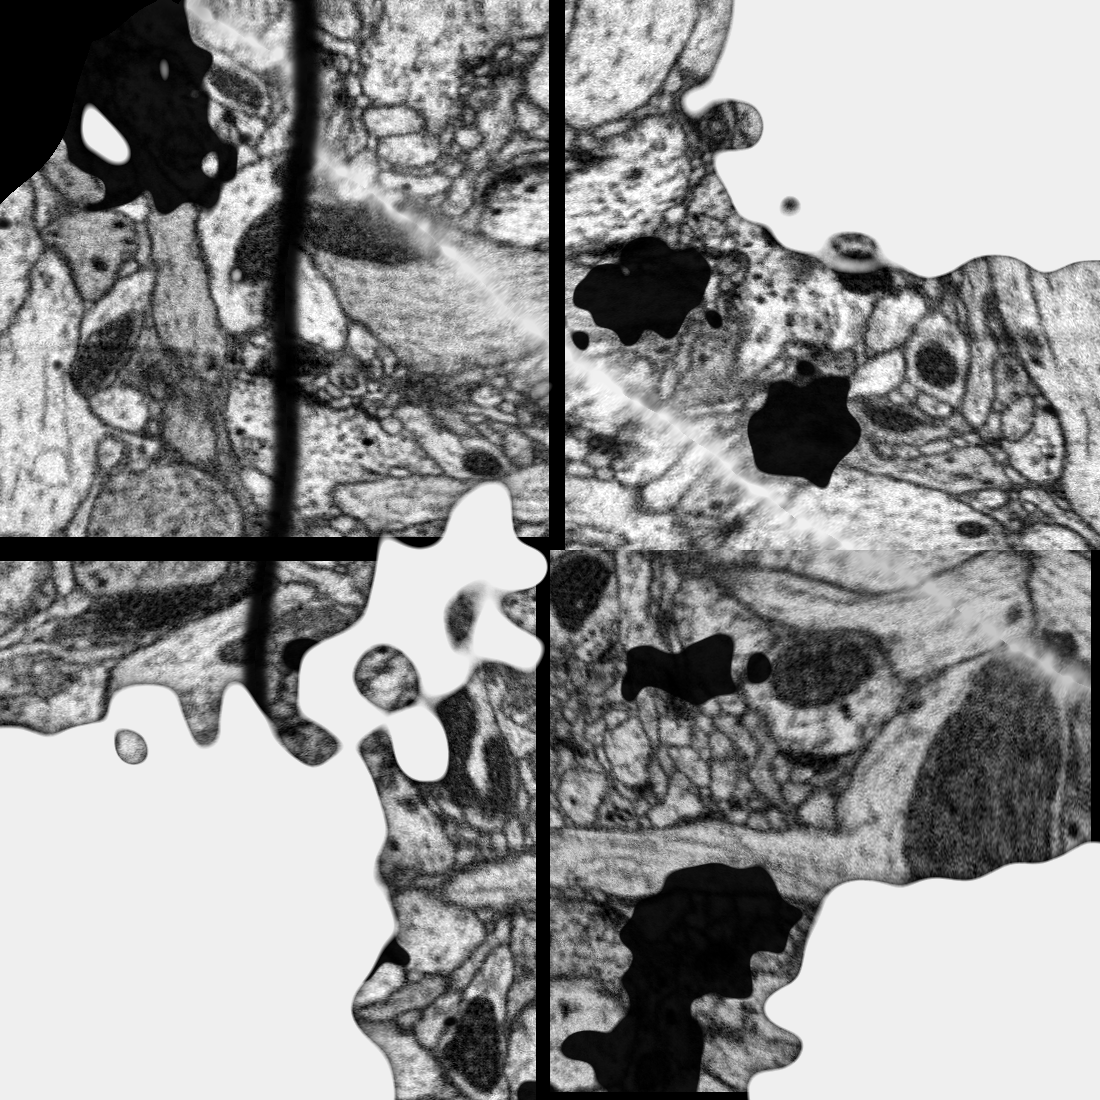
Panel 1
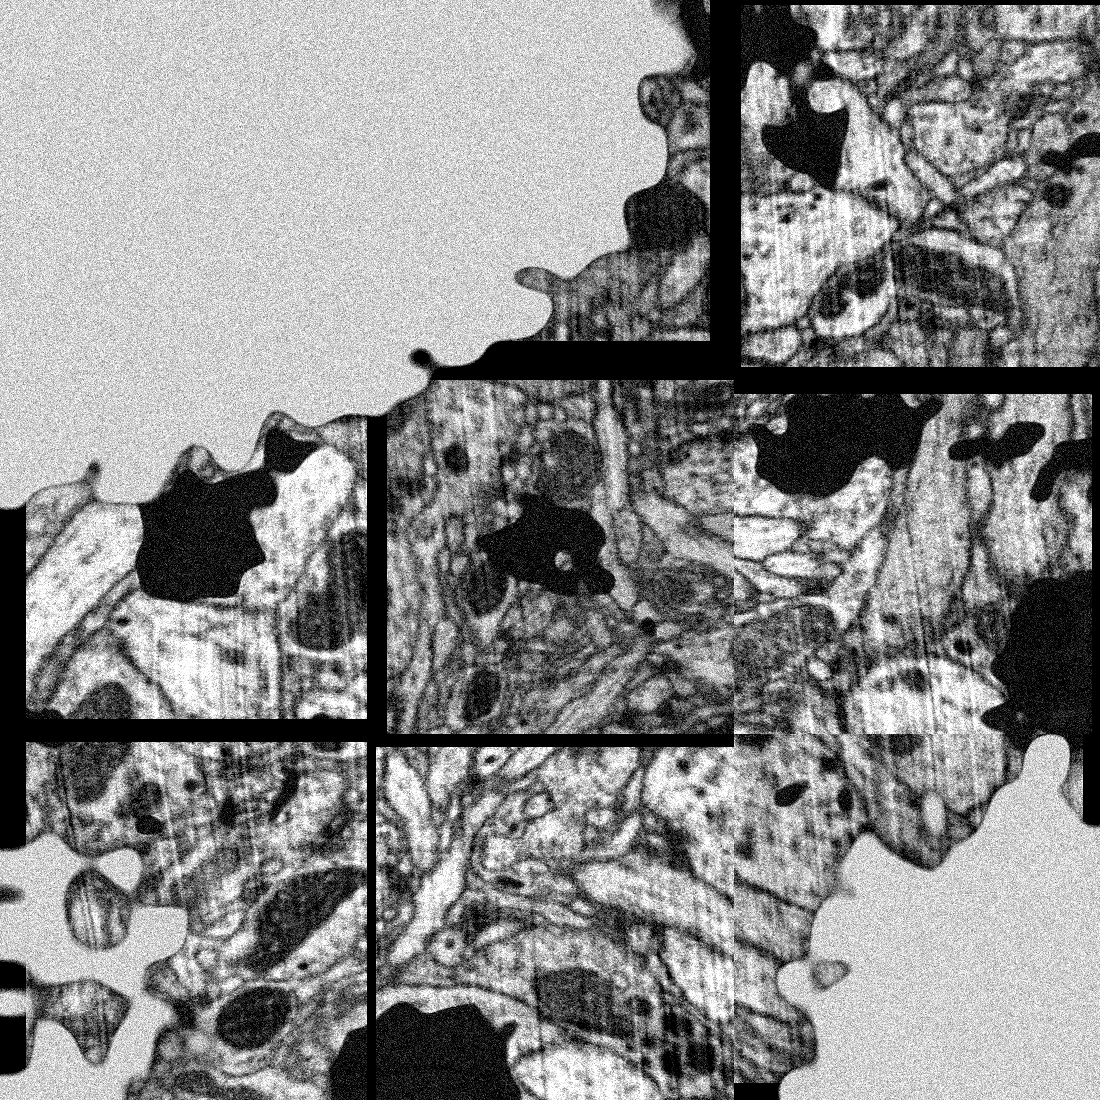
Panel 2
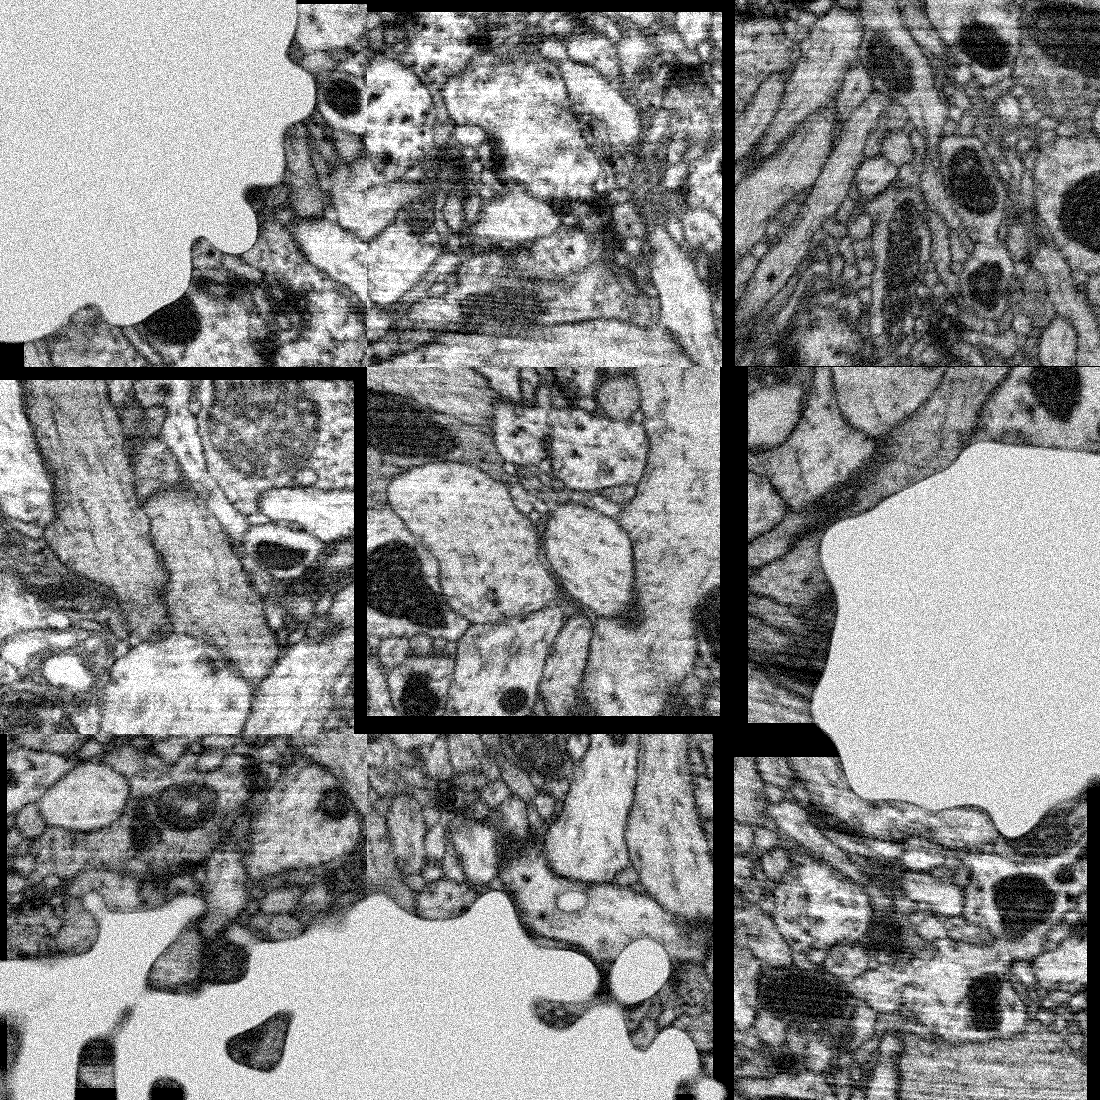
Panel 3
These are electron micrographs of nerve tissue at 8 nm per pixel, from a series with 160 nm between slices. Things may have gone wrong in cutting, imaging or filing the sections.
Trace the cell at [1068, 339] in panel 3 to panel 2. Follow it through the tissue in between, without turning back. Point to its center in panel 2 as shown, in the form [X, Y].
[401, 785]

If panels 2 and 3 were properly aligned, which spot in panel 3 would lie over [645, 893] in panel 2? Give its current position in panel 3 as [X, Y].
[442, 196]

